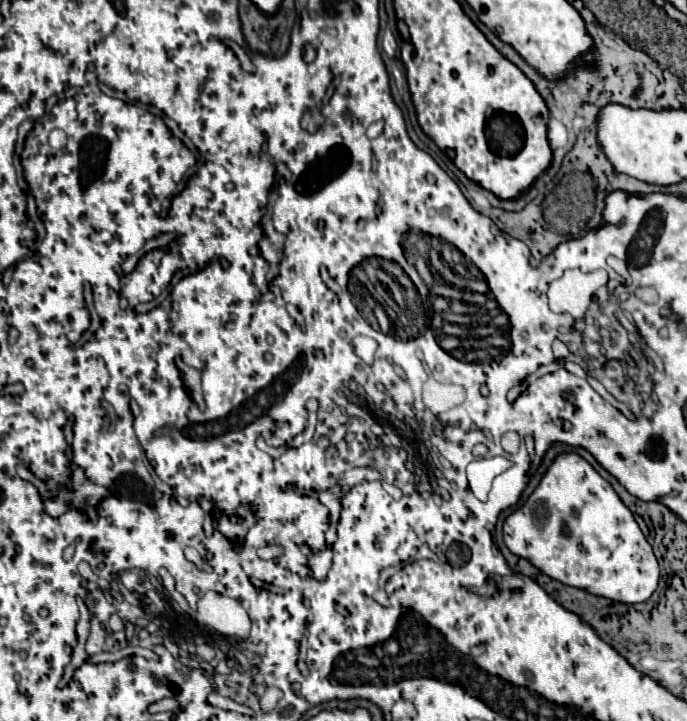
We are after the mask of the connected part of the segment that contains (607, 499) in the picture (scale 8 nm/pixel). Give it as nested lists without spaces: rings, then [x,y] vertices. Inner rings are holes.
[[[562,453],[552,461],[526,503],[504,519],[502,533],[504,543],[512,553],[532,561],[532,565],[536,565],[548,577],[564,585],[584,589],[592,595],[620,603],[642,603],[648,601],[658,587],[658,561],[652,553],[650,543],[634,521],[634,515],[620,501],[612,485],[602,479],[598,471],[578,453]]]

